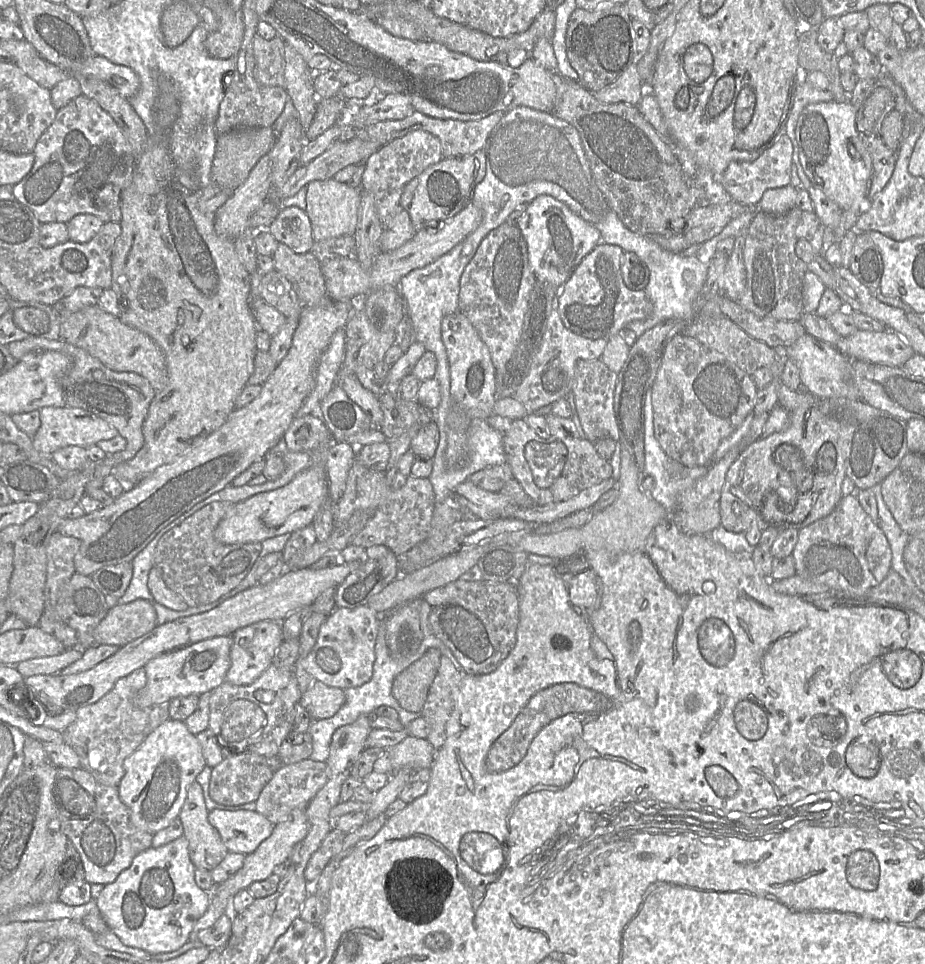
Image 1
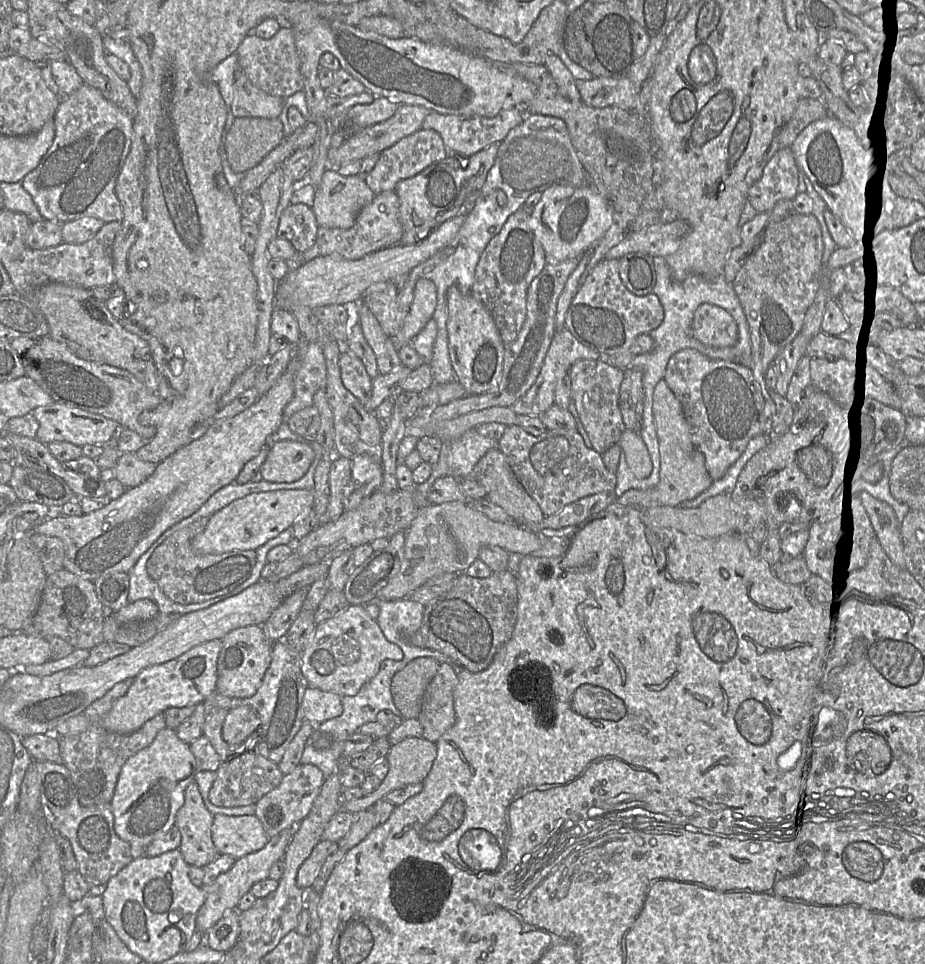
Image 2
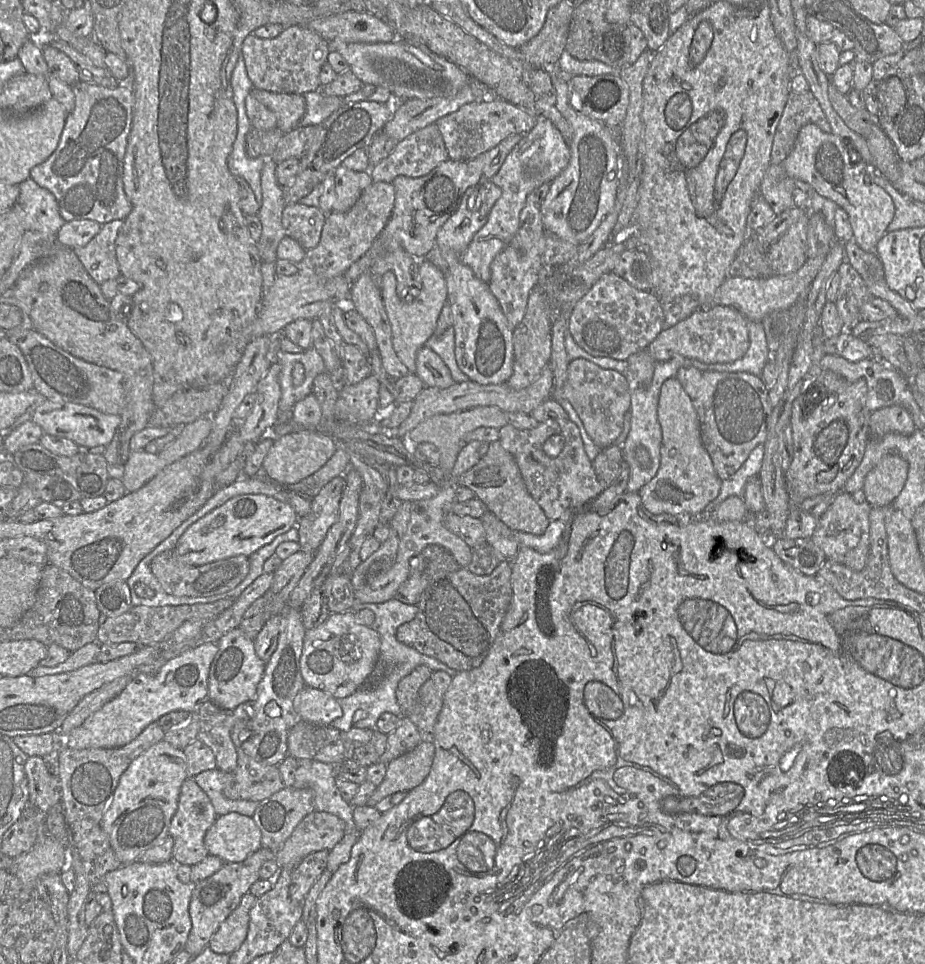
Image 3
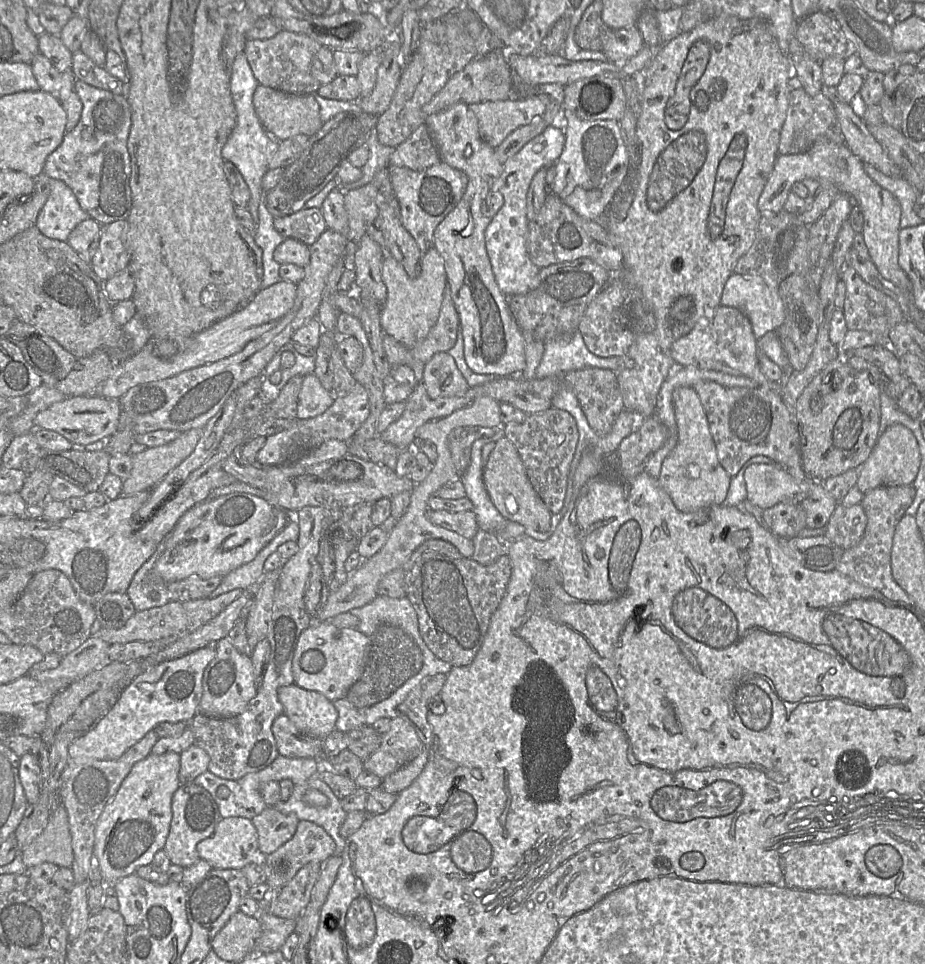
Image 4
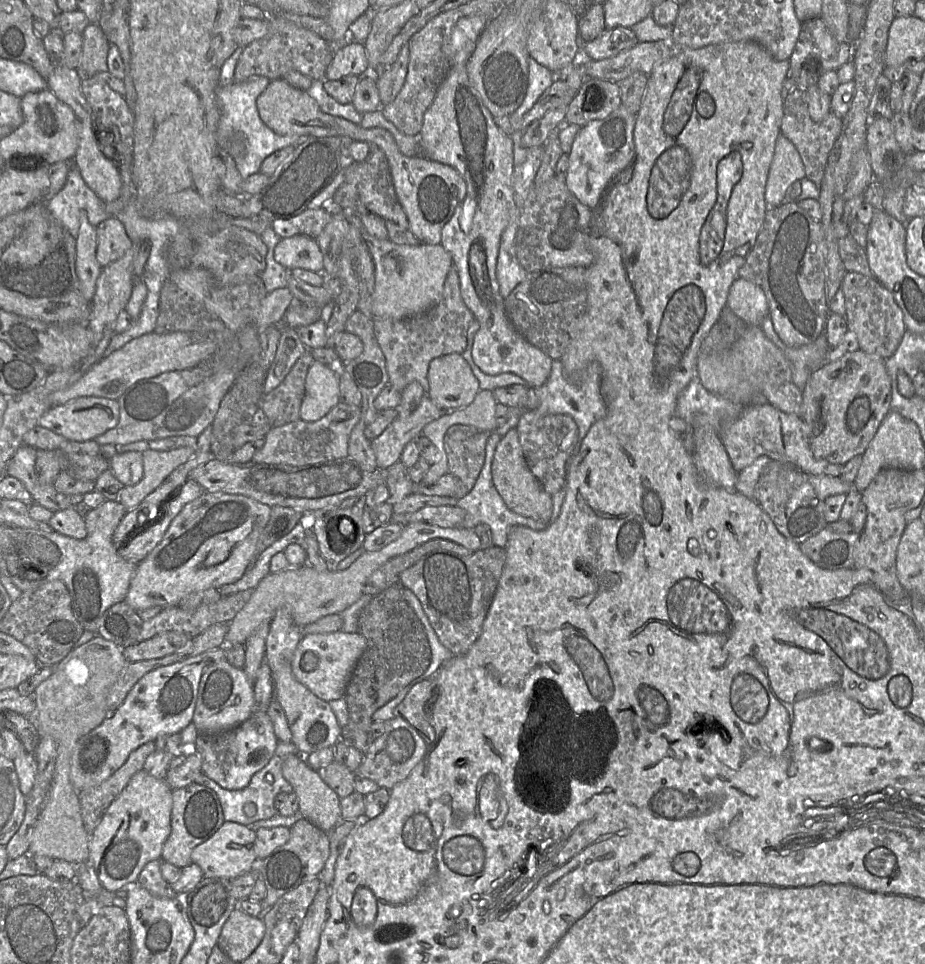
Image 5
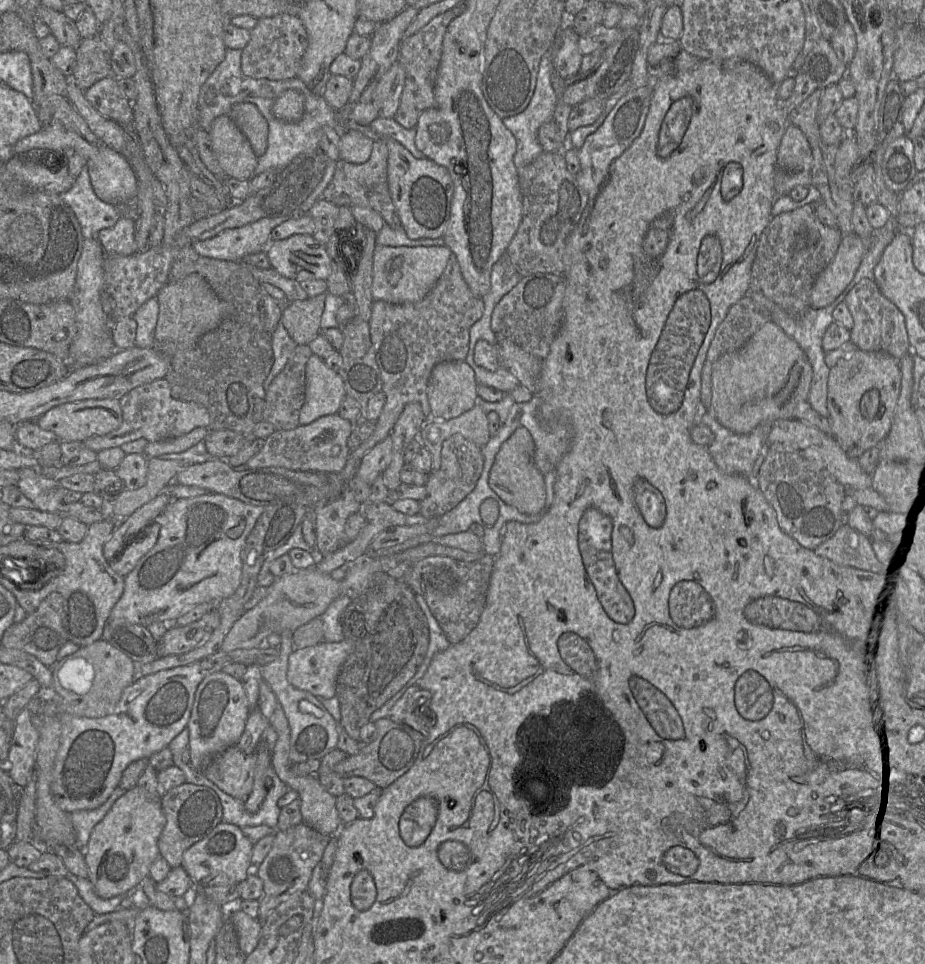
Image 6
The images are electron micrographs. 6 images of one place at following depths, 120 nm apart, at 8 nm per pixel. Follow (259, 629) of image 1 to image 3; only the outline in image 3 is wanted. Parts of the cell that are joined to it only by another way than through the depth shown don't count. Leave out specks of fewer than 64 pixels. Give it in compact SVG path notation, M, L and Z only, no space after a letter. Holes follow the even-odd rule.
M239 627L222 636L217 645L218 652L209 671L208 699L221 708L233 710L256 698L257 686L264 675L266 663L257 656L254 640Z

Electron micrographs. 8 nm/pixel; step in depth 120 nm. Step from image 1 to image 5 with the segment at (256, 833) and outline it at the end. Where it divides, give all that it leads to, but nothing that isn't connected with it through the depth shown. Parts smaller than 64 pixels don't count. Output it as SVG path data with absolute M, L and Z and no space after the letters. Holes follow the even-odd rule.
M225 821L212 837L193 849L191 859L202 869L204 877L232 880L256 868L259 860L255 853L255 841L256 832L249 826Z

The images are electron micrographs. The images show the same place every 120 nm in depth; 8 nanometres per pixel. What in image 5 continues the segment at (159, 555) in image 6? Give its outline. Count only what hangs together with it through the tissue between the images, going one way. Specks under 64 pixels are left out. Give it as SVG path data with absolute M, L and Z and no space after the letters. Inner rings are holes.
M204 492L187 503L170 523L160 543L136 567L125 602L135 611L155 606L178 606L180 601L196 591L232 584L240 580L258 556L258 540L271 513L271 507L252 498L223 492Z

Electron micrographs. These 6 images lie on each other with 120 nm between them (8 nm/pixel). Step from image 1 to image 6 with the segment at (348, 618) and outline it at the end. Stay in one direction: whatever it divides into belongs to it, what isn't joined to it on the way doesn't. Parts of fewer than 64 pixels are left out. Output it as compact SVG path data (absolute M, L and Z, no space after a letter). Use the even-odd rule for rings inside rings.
M344 638L339 642L322 641L314 646L294 650L288 658L287 679L294 687L305 690L317 698L335 697L337 676L354 649L354 642Z

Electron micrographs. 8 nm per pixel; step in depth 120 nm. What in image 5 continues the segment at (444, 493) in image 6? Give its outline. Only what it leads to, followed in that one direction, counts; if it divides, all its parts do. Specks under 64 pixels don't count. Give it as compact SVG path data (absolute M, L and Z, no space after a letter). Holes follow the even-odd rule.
M453 425L447 430L443 443L448 461L448 473L457 481L456 492L453 495L456 500L463 498L475 485L485 462L485 447L490 435L491 432L469 425Z

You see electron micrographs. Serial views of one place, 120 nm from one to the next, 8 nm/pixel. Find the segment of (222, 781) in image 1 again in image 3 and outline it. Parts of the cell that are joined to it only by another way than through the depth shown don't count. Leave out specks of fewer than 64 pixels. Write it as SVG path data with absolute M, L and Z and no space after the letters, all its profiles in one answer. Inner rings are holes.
M238 748L237 751L238 765L233 772L233 784L223 791L227 799L261 802L285 787L276 765L262 764L245 755L241 748Z

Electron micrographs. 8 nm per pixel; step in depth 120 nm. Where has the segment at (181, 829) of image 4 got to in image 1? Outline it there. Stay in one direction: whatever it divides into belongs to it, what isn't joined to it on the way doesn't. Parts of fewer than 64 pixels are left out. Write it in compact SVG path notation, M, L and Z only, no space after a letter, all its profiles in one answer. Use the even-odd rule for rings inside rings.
M194 781L187 790L186 800L180 811L183 835L189 842L189 856L197 869L212 871L227 856L229 850L218 831L209 823L203 789Z

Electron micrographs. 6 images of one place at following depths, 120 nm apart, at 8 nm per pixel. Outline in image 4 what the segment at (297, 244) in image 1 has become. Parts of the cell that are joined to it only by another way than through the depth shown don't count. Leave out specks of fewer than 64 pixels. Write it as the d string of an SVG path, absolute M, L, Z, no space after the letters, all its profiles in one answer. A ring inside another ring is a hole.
M306 208L296 213L276 217L275 229L285 238L294 238L310 246L327 229L321 208Z

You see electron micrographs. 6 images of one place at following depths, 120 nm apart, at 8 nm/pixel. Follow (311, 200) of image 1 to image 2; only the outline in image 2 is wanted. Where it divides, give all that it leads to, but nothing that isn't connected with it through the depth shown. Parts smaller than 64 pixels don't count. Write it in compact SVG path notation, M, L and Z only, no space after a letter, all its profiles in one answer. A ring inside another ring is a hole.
M328 169L315 189L311 208L319 227L349 229L374 196L365 179L342 176L337 169Z

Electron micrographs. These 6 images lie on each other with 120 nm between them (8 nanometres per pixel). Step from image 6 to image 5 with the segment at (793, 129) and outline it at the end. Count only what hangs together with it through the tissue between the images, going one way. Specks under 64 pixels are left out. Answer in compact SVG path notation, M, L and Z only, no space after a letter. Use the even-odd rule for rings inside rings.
M780 133L776 140L765 189L765 202L768 208L780 206L789 187L805 177L804 164L796 147Z

